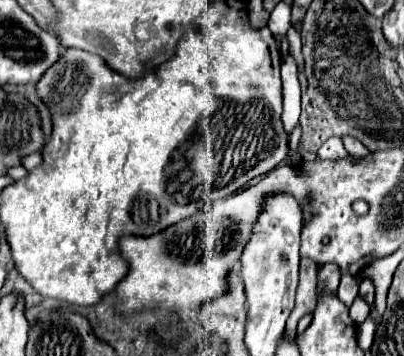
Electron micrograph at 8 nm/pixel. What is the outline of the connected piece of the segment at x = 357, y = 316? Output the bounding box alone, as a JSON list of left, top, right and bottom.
[349,295,371,325]

